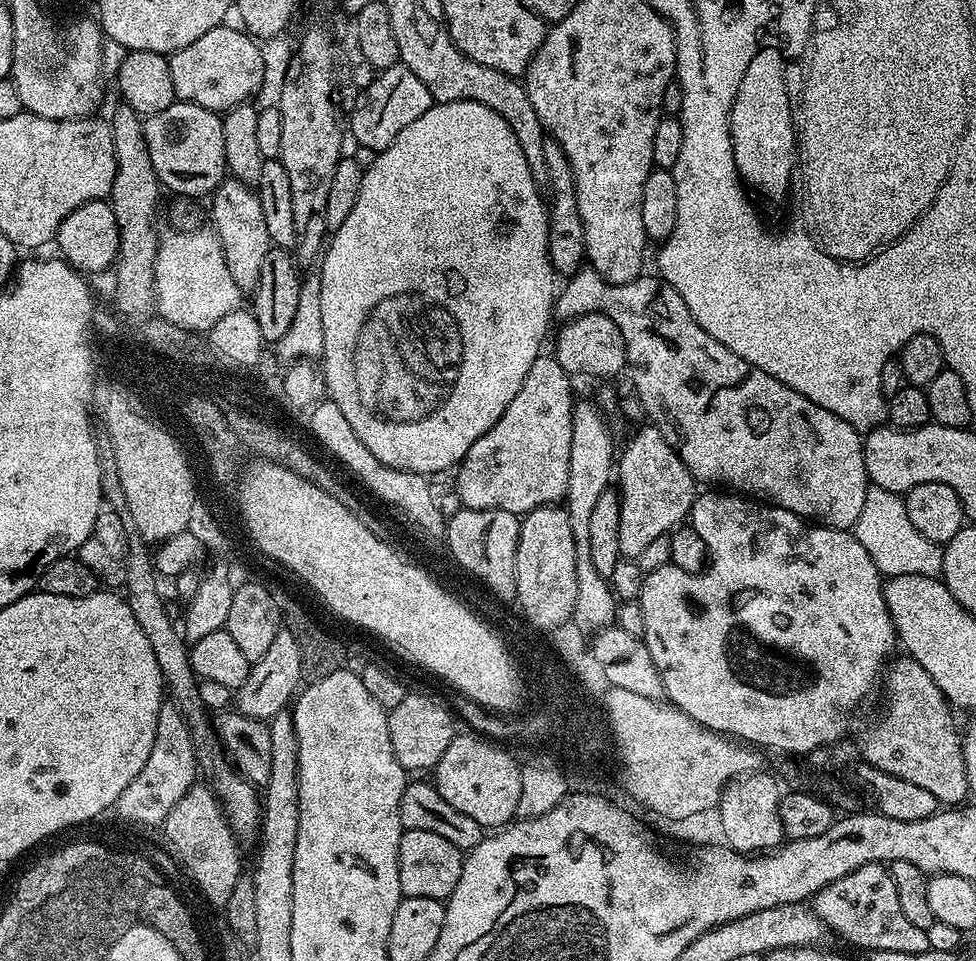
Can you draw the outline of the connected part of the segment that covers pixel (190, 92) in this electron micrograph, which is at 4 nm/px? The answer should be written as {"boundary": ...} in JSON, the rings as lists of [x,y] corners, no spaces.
{"boundary":[[[225,22],[214,30],[206,30],[198,42],[190,42],[182,50],[168,56],[170,66],[170,79],[174,82],[174,94],[177,101],[185,104],[197,104],[211,112],[221,114],[229,112],[234,106],[249,103],[252,95],[264,84],[264,52],[259,43],[247,32],[239,27],[231,28],[231,23]]]}

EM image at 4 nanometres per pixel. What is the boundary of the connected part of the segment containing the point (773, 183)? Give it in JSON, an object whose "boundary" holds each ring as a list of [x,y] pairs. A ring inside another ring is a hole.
{"boundary":[[[770,45],[750,60],[728,116],[732,153],[741,179],[749,185],[754,184],[770,198],[785,197],[789,193],[798,152],[794,108],[788,96],[784,58],[778,49]]]}

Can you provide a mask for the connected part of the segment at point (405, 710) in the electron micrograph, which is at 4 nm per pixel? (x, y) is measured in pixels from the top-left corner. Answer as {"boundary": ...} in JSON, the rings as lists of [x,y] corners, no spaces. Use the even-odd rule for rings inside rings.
{"boundary":[[[409,691],[402,702],[398,702],[398,706],[388,712],[390,746],[394,746],[394,758],[398,758],[405,773],[420,774],[423,768],[435,769],[442,754],[446,754],[446,746],[450,746],[452,739],[458,735],[458,728],[452,721],[453,709],[449,705],[448,708],[442,701],[424,692]]]}

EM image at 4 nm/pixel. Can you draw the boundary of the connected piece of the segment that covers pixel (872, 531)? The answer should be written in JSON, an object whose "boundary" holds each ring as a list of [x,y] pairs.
{"boundary":[[[869,486],[862,505],[862,514],[858,514],[854,535],[858,538],[858,542],[862,542],[866,554],[870,554],[881,577],[891,578],[902,574],[940,576],[944,557],[941,545],[930,542],[930,538],[922,538],[922,534],[918,534],[914,526],[910,526],[903,495],[885,488]]]}

